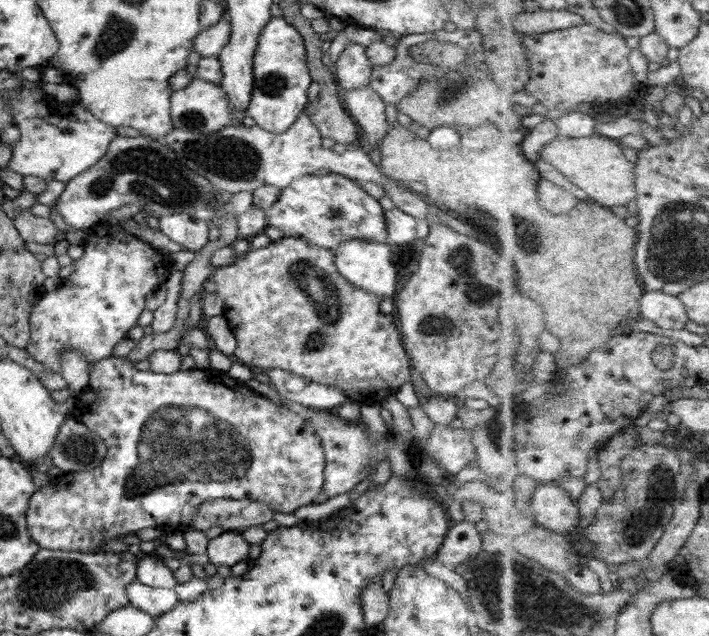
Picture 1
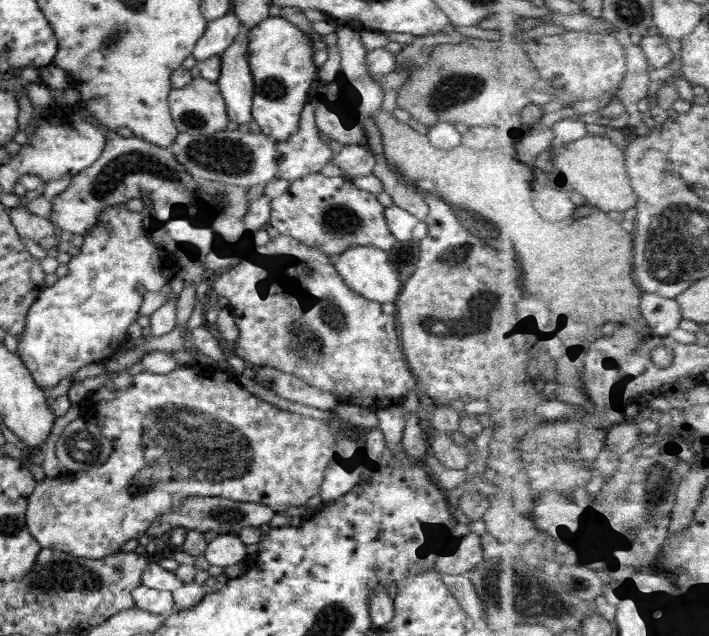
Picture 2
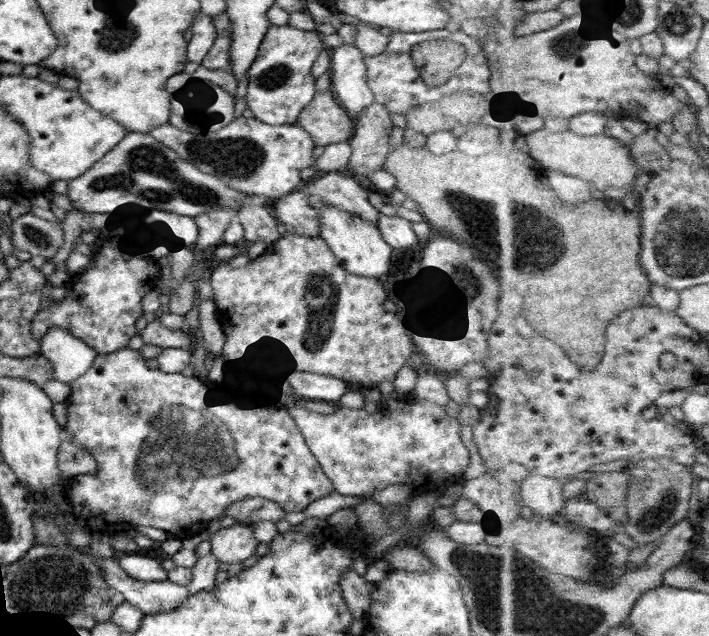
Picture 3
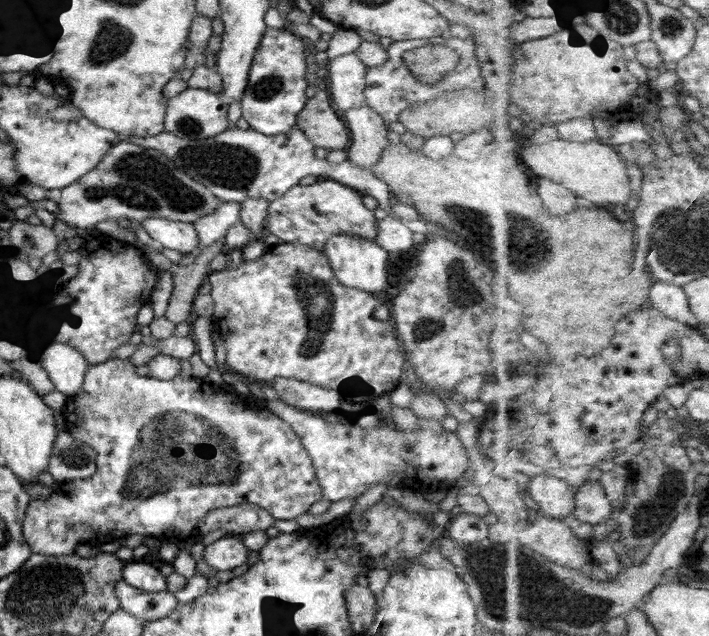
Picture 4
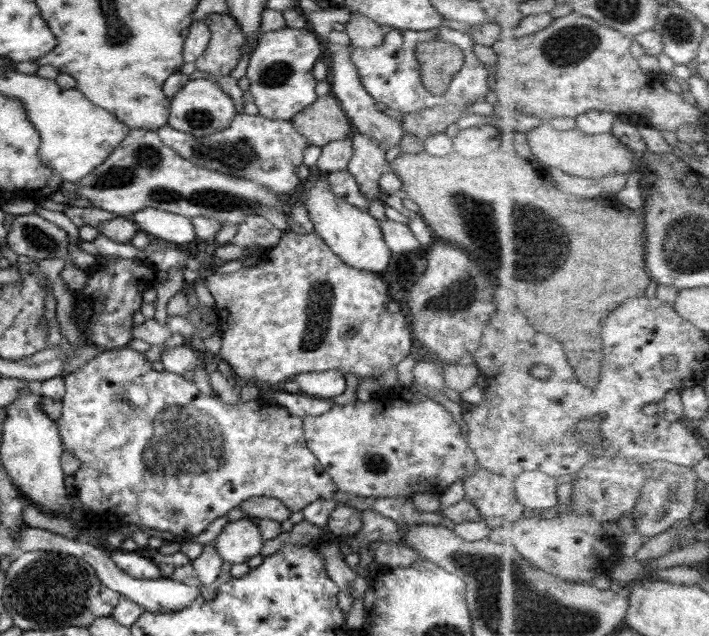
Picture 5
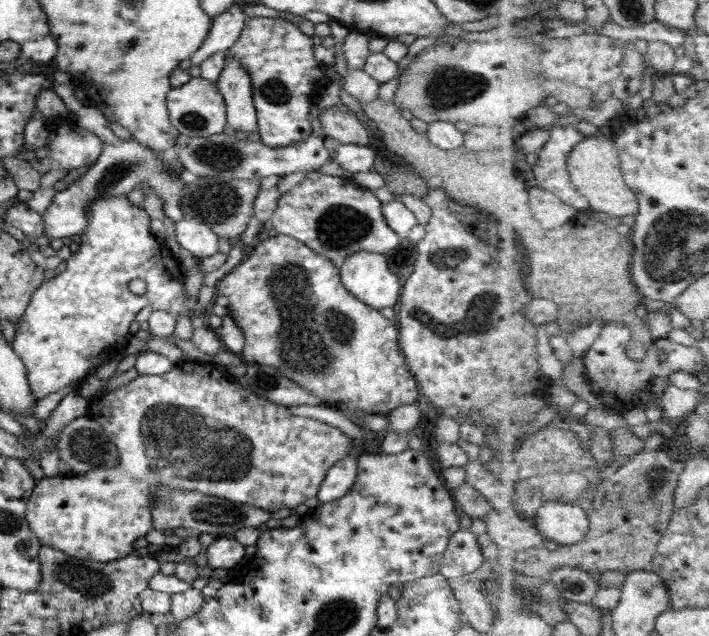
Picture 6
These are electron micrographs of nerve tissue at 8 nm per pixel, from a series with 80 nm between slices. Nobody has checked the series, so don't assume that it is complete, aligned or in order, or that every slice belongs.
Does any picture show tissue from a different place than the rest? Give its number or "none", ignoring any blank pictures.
none

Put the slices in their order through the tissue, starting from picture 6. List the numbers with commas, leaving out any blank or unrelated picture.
6, 2, 1, 4, 3, 5

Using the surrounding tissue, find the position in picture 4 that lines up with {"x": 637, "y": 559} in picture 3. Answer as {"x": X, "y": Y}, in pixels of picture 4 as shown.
{"x": 642, "y": 552}

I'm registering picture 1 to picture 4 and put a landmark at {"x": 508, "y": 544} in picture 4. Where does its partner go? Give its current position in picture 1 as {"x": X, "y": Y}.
{"x": 503, "y": 551}

